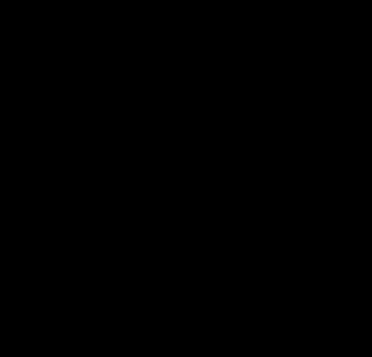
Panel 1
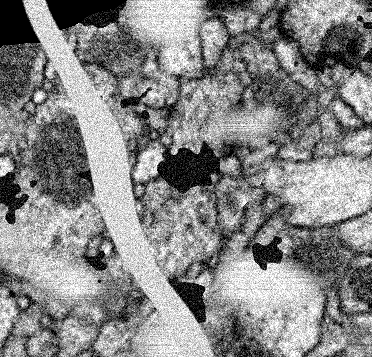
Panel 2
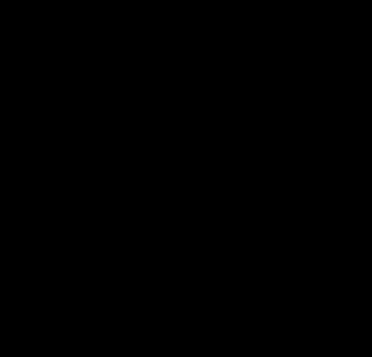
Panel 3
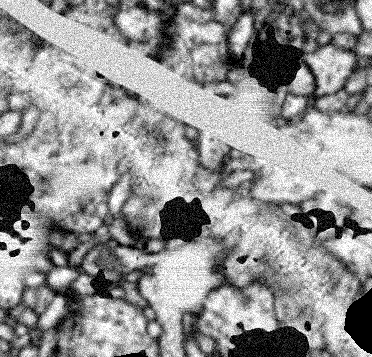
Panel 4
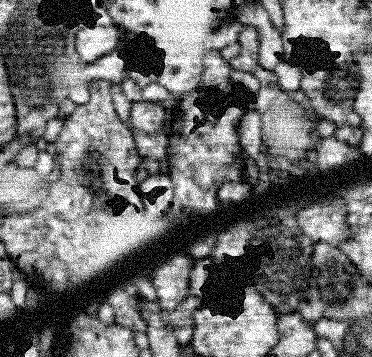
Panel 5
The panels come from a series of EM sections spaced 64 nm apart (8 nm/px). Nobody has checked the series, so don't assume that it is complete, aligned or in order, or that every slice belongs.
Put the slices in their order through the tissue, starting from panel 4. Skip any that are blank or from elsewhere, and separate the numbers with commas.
4, 5, 2

